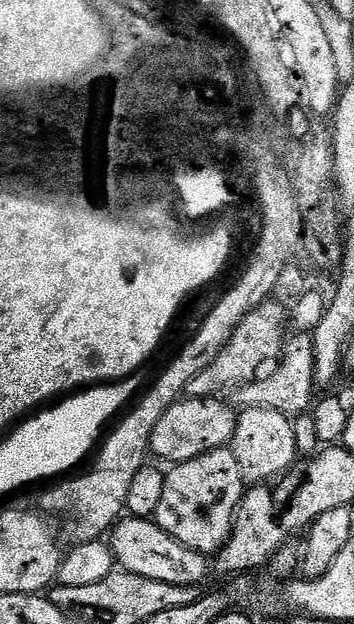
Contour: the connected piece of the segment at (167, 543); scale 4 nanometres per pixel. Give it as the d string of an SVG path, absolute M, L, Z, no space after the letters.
M126 517L113 528L113 535L112 550L117 566L123 572L151 579L153 583L168 583L171 587L187 589L193 588L193 583L200 583L206 577L207 556L173 539L157 522Z

